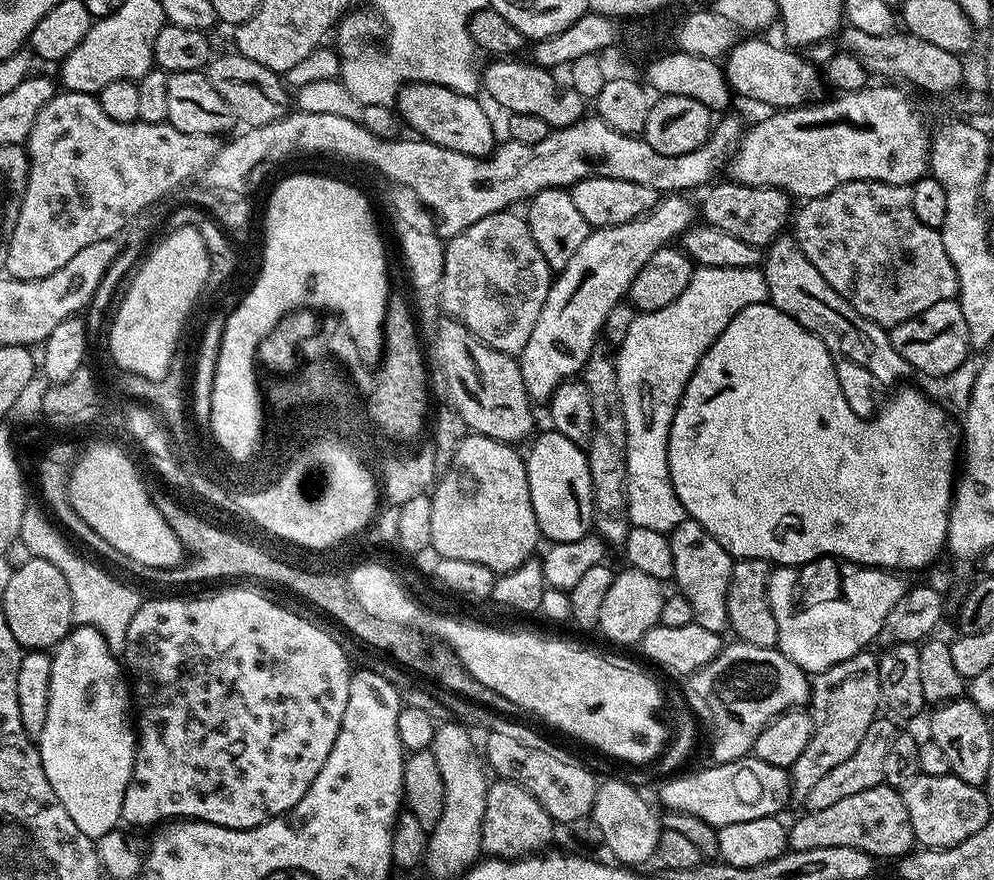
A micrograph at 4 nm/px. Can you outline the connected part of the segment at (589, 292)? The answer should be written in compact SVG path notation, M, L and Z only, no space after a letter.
M664 194L657 199L656 204L645 216L640 216L637 220L589 231L586 242L582 242L582 247L575 252L574 258L570 258L566 267L553 279L546 294L546 302L542 306L542 314L538 314L538 322L534 322L530 342L526 342L526 346L520 351L518 363L522 382L531 400L547 402L563 380L573 379L577 374L583 373L584 363L601 339L607 314L627 297L630 282L634 282L638 270L642 270L642 266L650 262L650 254L654 254L659 248L671 245L687 228L692 227L694 204L691 204L688 198L684 194Z

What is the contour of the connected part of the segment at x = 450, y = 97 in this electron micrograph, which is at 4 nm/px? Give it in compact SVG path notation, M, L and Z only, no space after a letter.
M408 82L396 92L395 107L401 121L407 127L409 124L417 137L446 150L458 150L458 154L485 157L497 147L498 139L487 110L478 101L476 96L456 93L446 86Z

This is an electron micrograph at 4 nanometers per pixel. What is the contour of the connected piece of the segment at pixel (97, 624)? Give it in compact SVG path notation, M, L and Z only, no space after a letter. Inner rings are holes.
M32 506L25 507L18 537L19 543L21 545L24 543L29 557L42 556L54 562L58 570L62 570L62 578L66 578L66 586L70 586L73 621L77 625L85 624L101 632L109 648L123 649L126 642L126 630L130 630L130 618L134 618L138 606L142 603L142 596L139 596L130 585L115 580L106 569L91 564L86 557L79 556L76 552L71 552L63 544L65 533L52 520L51 522L38 509Z

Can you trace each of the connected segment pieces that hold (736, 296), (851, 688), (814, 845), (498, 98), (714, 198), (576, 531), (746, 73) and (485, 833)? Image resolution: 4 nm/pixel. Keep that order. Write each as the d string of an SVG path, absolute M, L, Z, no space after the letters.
M697 267L690 278L690 286L662 310L636 314L630 323L625 340L615 353L618 386L622 394L622 410L626 414L626 470L628 471L628 517L634 528L658 530L665 534L672 531L686 519L682 502L674 494L668 469L668 435L674 422L674 414L698 362L710 350L710 346L730 326L730 322L746 306L762 304L768 300L768 287L763 271L754 268L701 268Z
M865 650L854 654L854 658L846 658L846 662L838 662L838 666L830 666L830 670L817 672L811 677L810 715L812 717L812 737L806 746L806 750L802 750L802 754L798 754L798 762L794 762L790 769L792 778L791 799L793 801L804 801L806 794L810 794L812 787L827 772L834 770L834 766L840 765L841 762L846 762L846 758L850 758L850 754L854 754L854 750L858 750L862 738L866 738L866 734L870 730L870 722L877 720L878 713L882 708L880 687L878 686L880 661L875 655L871 656L870 653L871 651Z
M886 783L862 790L850 798L841 798L826 810L805 811L803 815L788 828L788 848L818 850L818 846L854 846L877 858L899 858L913 851L916 844L903 795Z
M496 58L482 68L482 88L496 104L501 104L508 114L531 114L542 118L549 129L555 130L574 126L574 122L585 119L586 101L578 90L559 84L549 69L541 68L533 62L523 64L520 58Z
M731 178L724 179L713 183L703 193L704 201L698 204L699 215L700 212L704 215L701 216L703 223L714 226L733 238L740 239L741 242L750 242L750 246L761 250L767 249L768 245L787 229L784 228L787 224L789 227L794 216L793 197L780 188L750 186L738 184Z
M555 430L547 431L540 437L537 435L531 441L532 449L526 452L530 502L534 506L534 518L538 522L541 537L545 541L548 540L552 544L574 542L578 538L589 535L592 528L592 483L590 482L588 454L581 445L570 442L570 438L558 434Z
M744 38L723 57L722 67L728 85L737 97L745 96L748 100L757 100L765 104L768 110L783 110L807 105L820 92L822 76L817 65L800 56L799 51L791 47L779 48L776 44L764 40L768 38Z
M493 779L486 794L486 810L482 818L482 842L480 851L485 857L497 860L523 860L525 856L543 853L552 840L554 821L550 814L518 782L513 780Z

